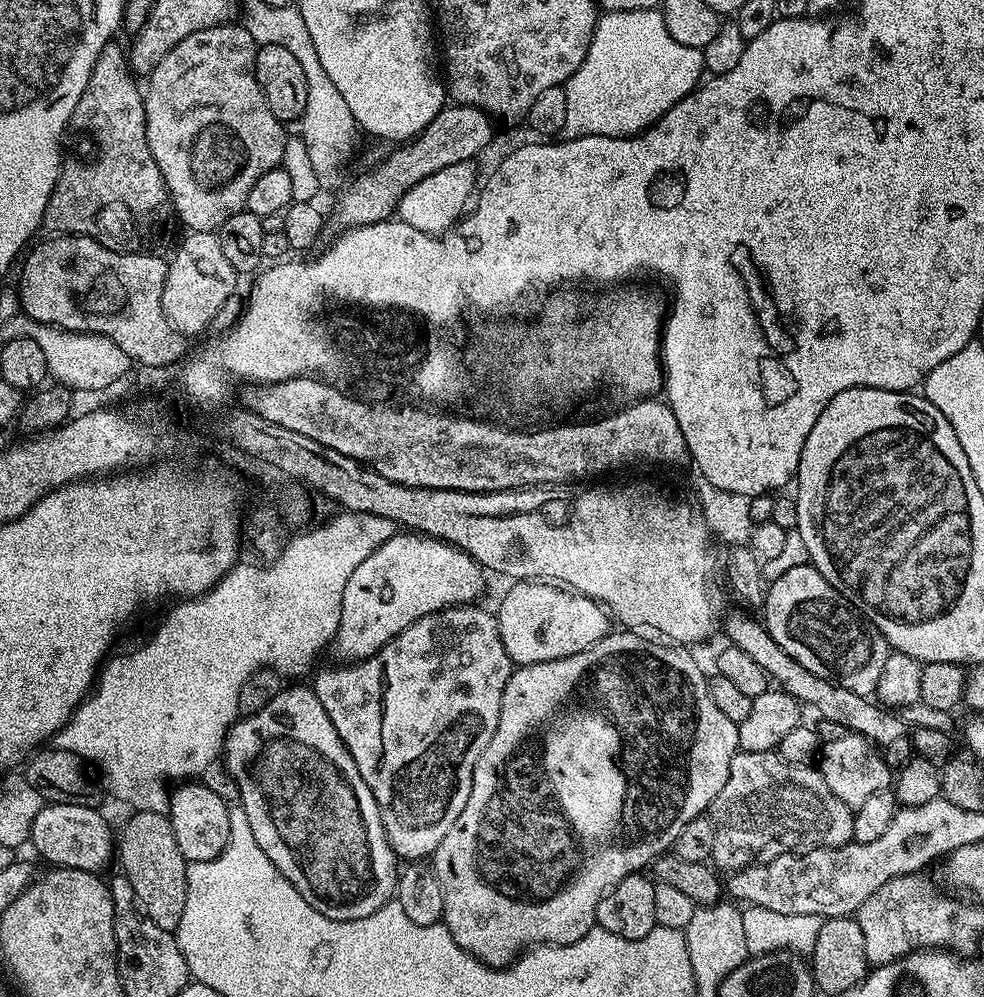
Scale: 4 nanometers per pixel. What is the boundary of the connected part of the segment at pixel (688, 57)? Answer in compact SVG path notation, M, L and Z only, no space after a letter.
M659 7L625 12L604 12L597 19L592 41L586 50L582 66L563 85L566 94L566 126L563 135L574 136L635 136L661 120L682 98L686 98L701 83L705 53L699 48L682 46L670 38L664 13Z

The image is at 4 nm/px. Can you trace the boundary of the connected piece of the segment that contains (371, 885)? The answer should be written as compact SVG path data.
M285 687L269 704L249 716L240 716L228 729L222 753L223 763L238 789L238 804L250 818L254 842L262 846L262 854L326 918L357 920L374 914L396 891L398 857L386 838L380 807L370 794L370 786L362 782L358 766L346 750L330 714L318 702L311 687Z

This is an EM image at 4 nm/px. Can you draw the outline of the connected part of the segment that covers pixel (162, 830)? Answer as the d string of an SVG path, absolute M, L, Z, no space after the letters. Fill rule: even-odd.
M137 812L124 824L124 829L118 832L118 864L119 871L134 886L136 903L141 912L147 916L154 926L162 926L162 930L175 933L178 922L182 922L182 910L186 910L186 890L188 889L188 865L182 850L178 850L178 842L174 839L172 823L164 812Z

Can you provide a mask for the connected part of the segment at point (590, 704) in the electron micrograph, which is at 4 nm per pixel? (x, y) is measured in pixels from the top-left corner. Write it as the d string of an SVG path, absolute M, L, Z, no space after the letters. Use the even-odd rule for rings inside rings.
M612 630L594 646L590 646L585 652L570 654L570 658L558 658L554 662L521 664L513 671L512 677L506 682L506 690L502 694L502 706L498 714L498 726L494 730L490 742L486 742L486 750L482 750L482 754L478 754L478 762L474 766L470 798L466 798L466 806L462 809L462 814L458 814L458 819L454 822L454 826L450 826L450 830L446 830L446 838L442 838L442 842L438 842L438 846L432 851L430 857L430 867L436 873L438 882L442 886L442 898L444 899L444 918L442 923L444 927L450 930L454 942L458 942L458 946L462 946L462 950L466 950L484 964L489 964L491 968L508 967L521 953L533 946L578 942L578 938L582 938L590 929L597 927L596 911L598 910L598 902L602 902L604 895L618 882L622 882L622 878L639 873L641 870L644 870L647 864L649 867L656 857L665 855L675 845L682 826L686 826L686 822L690 822L690 818L698 818L705 815L714 802L714 798L718 798L718 790L722 790L722 786L726 786L726 778L730 778L730 762L736 757L740 746L738 742L738 725L730 722L730 718L726 718L726 714L722 714L722 710L718 710L718 706L714 706L714 698L710 698L706 672L703 672L684 653L687 651L681 650L676 646L669 646L667 643L664 643L665 645L655 644L654 641L647 640L644 636L647 635L641 634L636 630Z

